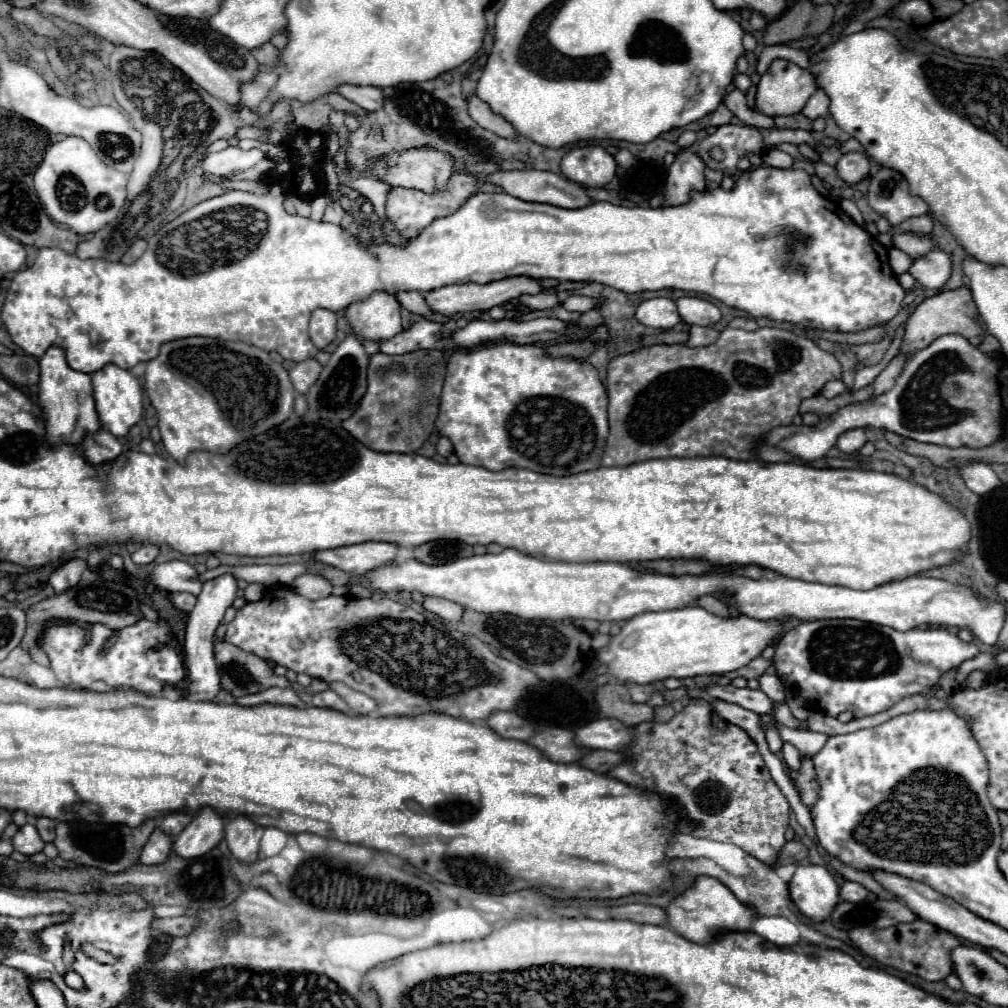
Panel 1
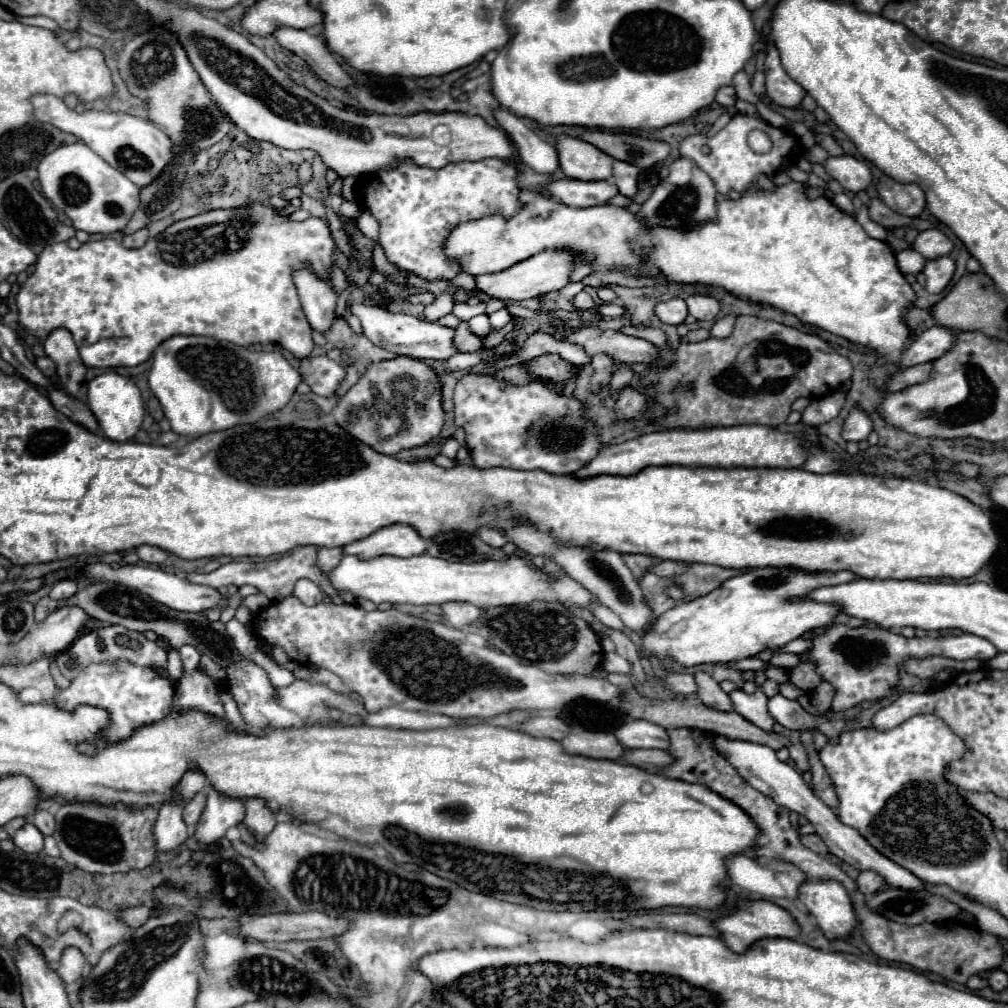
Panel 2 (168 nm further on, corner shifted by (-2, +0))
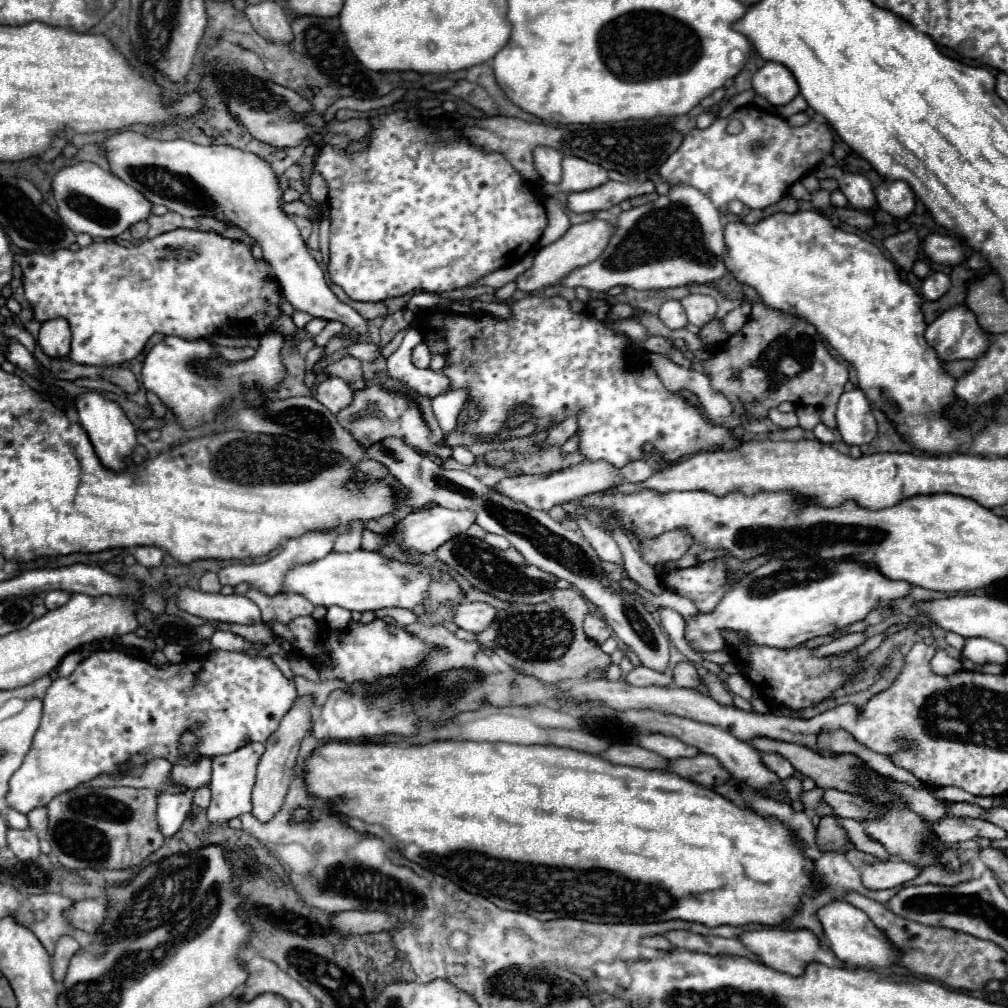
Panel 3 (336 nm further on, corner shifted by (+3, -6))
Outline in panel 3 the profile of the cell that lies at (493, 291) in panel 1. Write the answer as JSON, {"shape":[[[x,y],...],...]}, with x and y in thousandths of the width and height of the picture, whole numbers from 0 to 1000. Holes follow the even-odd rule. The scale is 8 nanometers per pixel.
{"shape":[[[593,216],[567,224],[556,238],[552,238],[550,242],[540,244],[532,250],[528,266],[522,268],[520,272],[516,272],[516,276],[512,276],[514,288],[528,292],[528,290],[534,290],[542,284],[556,282],[556,276],[560,276],[560,272],[565,272],[567,268],[589,260],[599,250],[599,246],[603,244],[603,240],[607,236],[607,230],[609,230],[609,224],[605,220],[593,218]]]}

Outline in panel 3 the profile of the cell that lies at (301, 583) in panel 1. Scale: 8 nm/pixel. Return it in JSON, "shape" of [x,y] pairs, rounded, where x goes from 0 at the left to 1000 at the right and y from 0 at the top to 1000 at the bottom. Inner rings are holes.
{"shape":[[[248,585],[244,591],[248,591],[256,603],[260,605],[260,617],[266,621],[270,615],[276,615],[278,619],[288,619],[296,611],[308,611],[312,601],[298,589],[274,589],[264,591],[256,585]]]}

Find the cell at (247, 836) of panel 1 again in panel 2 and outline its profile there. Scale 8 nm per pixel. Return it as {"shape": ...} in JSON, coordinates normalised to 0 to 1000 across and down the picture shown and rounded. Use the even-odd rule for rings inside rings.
{"shape":[[[245,794],[243,796],[243,812],[241,812],[241,819],[251,827],[253,833],[263,831],[275,817],[277,812],[275,808],[271,808],[261,794]]]}

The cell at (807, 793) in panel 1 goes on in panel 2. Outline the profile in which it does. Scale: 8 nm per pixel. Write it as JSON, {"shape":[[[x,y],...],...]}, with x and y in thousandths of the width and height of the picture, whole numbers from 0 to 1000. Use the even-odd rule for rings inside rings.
{"shape":[[[795,724],[795,736],[801,744],[801,750],[803,750],[803,758],[805,758],[805,768],[807,768],[807,786],[813,794],[816,794],[822,802],[828,802],[830,800],[830,790],[826,786],[826,776],[824,772],[820,770],[814,754],[813,754],[813,746],[807,738],[807,724]]]}

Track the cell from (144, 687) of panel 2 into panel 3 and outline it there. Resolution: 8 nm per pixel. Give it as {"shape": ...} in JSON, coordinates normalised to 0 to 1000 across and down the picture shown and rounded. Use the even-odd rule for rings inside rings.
{"shape":[[[119,645],[91,647],[69,671],[56,673],[46,685],[40,722],[34,728],[22,760],[10,774],[6,800],[28,808],[32,802],[46,800],[54,790],[71,784],[81,776],[93,774],[99,768],[119,766],[119,760],[145,760],[153,752],[165,752],[171,758],[187,758],[200,750],[212,752],[228,748],[246,736],[264,736],[294,692],[296,687],[292,675],[284,673],[278,663],[262,651],[210,645],[200,655],[155,661]],[[185,724],[192,726],[196,738],[187,750],[181,750],[179,730]]]}

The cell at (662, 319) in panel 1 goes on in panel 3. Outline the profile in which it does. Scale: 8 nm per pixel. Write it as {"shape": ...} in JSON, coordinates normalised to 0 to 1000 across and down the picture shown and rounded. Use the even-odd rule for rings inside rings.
{"shape":[[[663,298],[657,302],[655,310],[653,310],[653,315],[667,327],[671,325],[679,325],[683,321],[681,317],[681,312],[679,312],[679,306],[675,304],[673,298]]]}

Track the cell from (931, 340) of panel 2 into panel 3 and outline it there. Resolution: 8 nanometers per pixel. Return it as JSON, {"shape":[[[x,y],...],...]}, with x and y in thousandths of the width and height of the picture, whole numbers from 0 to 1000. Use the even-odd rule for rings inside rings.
{"shape":[[[950,302],[935,310],[919,325],[919,337],[938,359],[954,355],[966,357],[982,343],[980,329],[970,323],[966,310],[958,302]]]}

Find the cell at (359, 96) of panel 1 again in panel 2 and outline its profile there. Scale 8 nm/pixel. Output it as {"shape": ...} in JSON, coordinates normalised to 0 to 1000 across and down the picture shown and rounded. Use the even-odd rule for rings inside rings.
{"shape":[[[277,28],[273,32],[275,42],[289,50],[291,54],[295,54],[297,58],[301,58],[311,69],[313,73],[322,79],[324,83],[332,85],[332,87],[350,87],[352,79],[346,75],[344,69],[340,69],[340,65],[332,60],[332,56],[324,50],[322,42],[313,36],[307,34],[305,30],[291,30],[291,28]]]}

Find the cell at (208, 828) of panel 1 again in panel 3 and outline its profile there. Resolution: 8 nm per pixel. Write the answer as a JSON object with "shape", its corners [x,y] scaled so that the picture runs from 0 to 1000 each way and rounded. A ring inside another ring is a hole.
{"shape":[[[246,736],[238,744],[222,750],[214,750],[210,754],[210,774],[208,774],[208,784],[210,784],[210,796],[206,800],[206,813],[210,817],[222,817],[234,810],[240,810],[250,804],[250,782],[254,778],[254,760],[262,748],[264,740],[258,736]]]}

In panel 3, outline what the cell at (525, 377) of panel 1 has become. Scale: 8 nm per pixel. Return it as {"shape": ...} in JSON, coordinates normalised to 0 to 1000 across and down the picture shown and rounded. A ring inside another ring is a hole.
{"shape":[[[486,448],[486,450],[482,450],[482,458],[486,462],[498,464],[500,458],[504,458],[504,456],[508,456],[508,448]]]}

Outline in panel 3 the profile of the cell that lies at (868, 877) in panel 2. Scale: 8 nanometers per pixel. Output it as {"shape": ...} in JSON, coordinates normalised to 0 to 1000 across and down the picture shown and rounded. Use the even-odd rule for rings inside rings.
{"shape":[[[881,853],[881,855],[867,855],[859,857],[855,863],[855,875],[863,883],[877,883],[877,881],[891,881],[909,869],[913,869],[915,861],[895,853]]]}

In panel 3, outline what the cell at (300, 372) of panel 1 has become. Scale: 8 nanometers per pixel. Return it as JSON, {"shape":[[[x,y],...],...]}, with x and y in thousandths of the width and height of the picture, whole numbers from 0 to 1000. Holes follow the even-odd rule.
{"shape":[[[323,375],[313,389],[313,397],[319,399],[329,411],[335,411],[339,405],[349,401],[349,387],[347,383],[337,375]]]}

